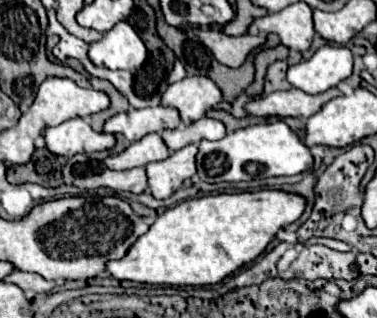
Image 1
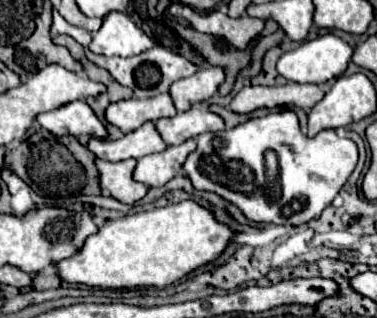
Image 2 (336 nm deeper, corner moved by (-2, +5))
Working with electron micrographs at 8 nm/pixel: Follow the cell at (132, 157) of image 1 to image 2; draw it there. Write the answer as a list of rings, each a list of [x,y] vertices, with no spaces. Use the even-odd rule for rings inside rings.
[[[146,121],[136,131],[124,135],[118,141],[106,141],[92,137],[86,145],[98,159],[108,161],[124,161],[124,159],[140,159],[150,153],[158,153],[166,149],[166,143],[162,141],[160,133],[156,131],[152,121]]]

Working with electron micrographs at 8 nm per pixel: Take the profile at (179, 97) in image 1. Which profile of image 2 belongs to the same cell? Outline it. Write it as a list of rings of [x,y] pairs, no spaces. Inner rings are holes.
[[[206,67],[192,77],[176,81],[170,89],[170,95],[178,111],[188,111],[192,105],[210,99],[218,91],[222,81],[224,71],[220,67]]]

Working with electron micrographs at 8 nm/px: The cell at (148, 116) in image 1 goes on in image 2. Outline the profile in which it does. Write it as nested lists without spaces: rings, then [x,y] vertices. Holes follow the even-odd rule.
[[[168,93],[150,99],[132,99],[110,103],[106,109],[106,121],[118,127],[122,133],[136,131],[146,121],[158,121],[162,117],[174,117],[176,109]]]

